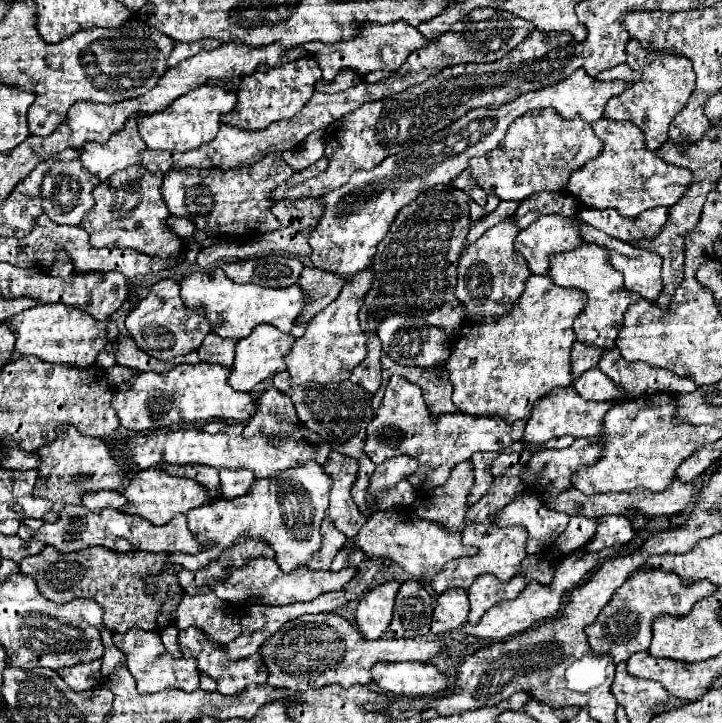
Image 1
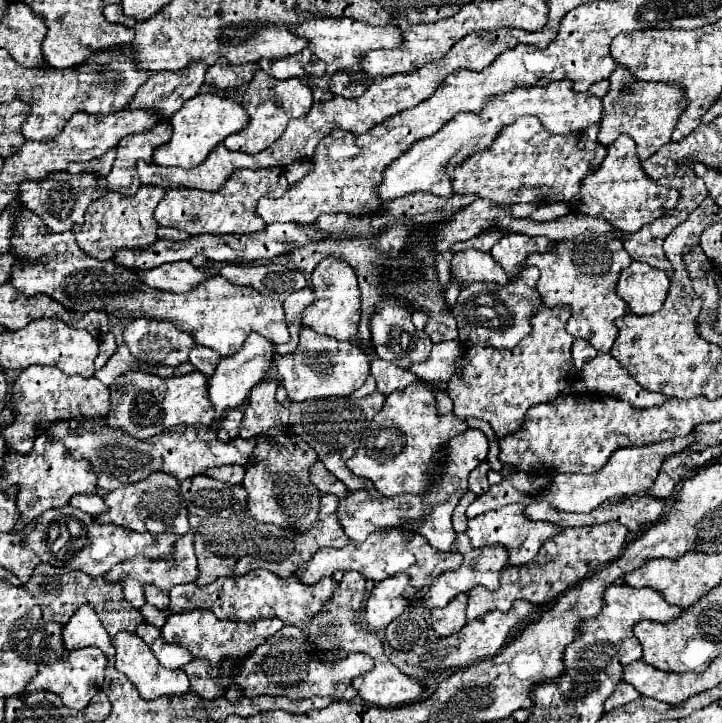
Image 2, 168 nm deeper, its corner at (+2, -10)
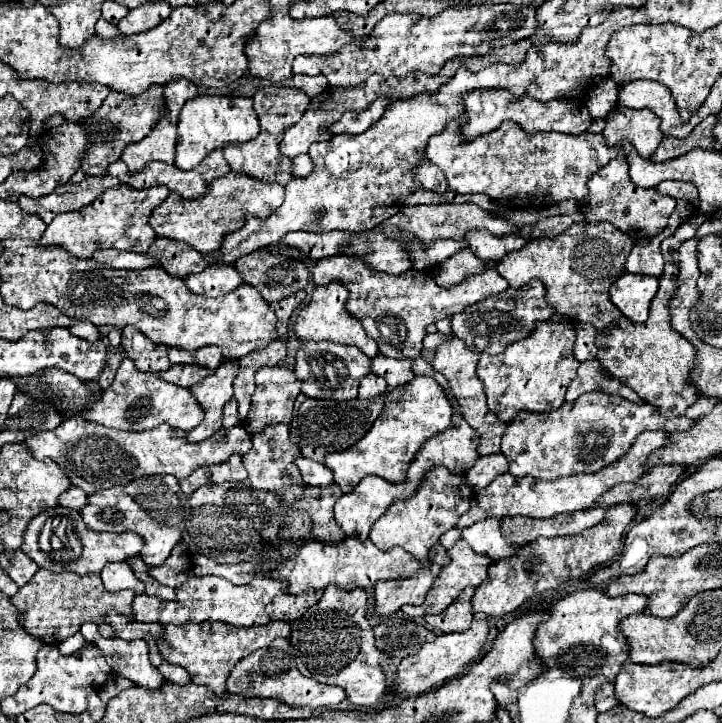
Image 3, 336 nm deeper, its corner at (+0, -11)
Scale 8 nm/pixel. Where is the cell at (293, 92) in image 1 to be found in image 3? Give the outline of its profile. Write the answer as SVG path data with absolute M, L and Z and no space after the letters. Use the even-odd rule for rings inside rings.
M262 87L254 93L254 111L260 119L260 133L256 139L250 139L246 143L230 143L230 147L224 147L224 159L236 173L248 173L256 179L266 181L278 181L282 185L288 185L292 181L292 161L284 159L278 151L280 139L284 137L284 129L298 123L304 111L310 105L310 97L302 93L302 89L294 87Z

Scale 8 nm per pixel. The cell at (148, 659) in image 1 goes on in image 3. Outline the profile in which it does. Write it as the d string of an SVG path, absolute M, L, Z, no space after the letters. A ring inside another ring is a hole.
M84 623L80 633L88 641L94 641L96 647L100 647L100 651L110 661L112 671L118 677L126 677L126 679L134 681L136 685L142 685L150 691L156 691L166 683L166 679L162 677L158 667L154 667L150 663L148 643L144 639L134 639L134 641L124 641L124 639L116 639L116 637L104 639L98 633L98 627L94 627L94 623ZM110 655L118 655L118 657L110 659Z

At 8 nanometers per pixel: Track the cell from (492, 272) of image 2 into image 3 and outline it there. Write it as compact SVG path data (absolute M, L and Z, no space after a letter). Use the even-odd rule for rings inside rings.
M336 255L336 257L330 257L330 259L322 259L314 265L312 269L312 277L314 277L314 283L316 285L324 285L324 283L330 283L330 281L342 281L346 283L348 291L350 291L350 297L348 297L348 311L360 319L364 331L378 343L378 349L384 357L394 357L394 359L404 359L404 357L410 357L410 359L418 359L422 355L422 339L426 337L426 327L430 324L435 324L436 319L444 319L448 315L454 315L454 313L460 313L466 305L470 303L476 303L492 293L500 293L508 287L506 279L496 271L496 265L486 265L486 269L482 273L474 273L472 277L468 275L466 281L462 283L456 283L452 287L438 287L434 283L434 279L430 275L426 275L424 271L418 271L418 269L408 269L406 273L402 275L388 275L388 273L382 273L382 271L376 271L372 267L368 267L360 257L352 257L352 255Z

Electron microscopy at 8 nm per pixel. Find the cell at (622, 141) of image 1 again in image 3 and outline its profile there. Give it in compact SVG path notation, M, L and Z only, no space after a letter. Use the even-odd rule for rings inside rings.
M620 149L618 157L614 157L606 167L596 171L588 181L590 193L580 201L580 211L584 213L588 223L608 221L616 229L624 231L632 239L640 237L654 237L658 231L662 231L668 223L670 213L676 207L676 199L668 195L660 195L656 189L642 189L632 183L628 175L628 163L626 155Z

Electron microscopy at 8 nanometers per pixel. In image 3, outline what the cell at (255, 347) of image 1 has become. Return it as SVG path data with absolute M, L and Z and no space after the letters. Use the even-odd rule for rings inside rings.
M224 359L212 375L202 379L202 383L190 387L190 391L206 411L204 421L196 429L186 433L192 441L208 439L222 427L222 409L234 395L232 383L238 375L238 369L240 369L238 359Z

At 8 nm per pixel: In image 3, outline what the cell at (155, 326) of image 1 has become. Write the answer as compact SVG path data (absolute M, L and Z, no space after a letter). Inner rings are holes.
M134 327L122 329L122 349L140 371L156 373L170 367L168 347L150 341L146 335L142 335L142 331Z

